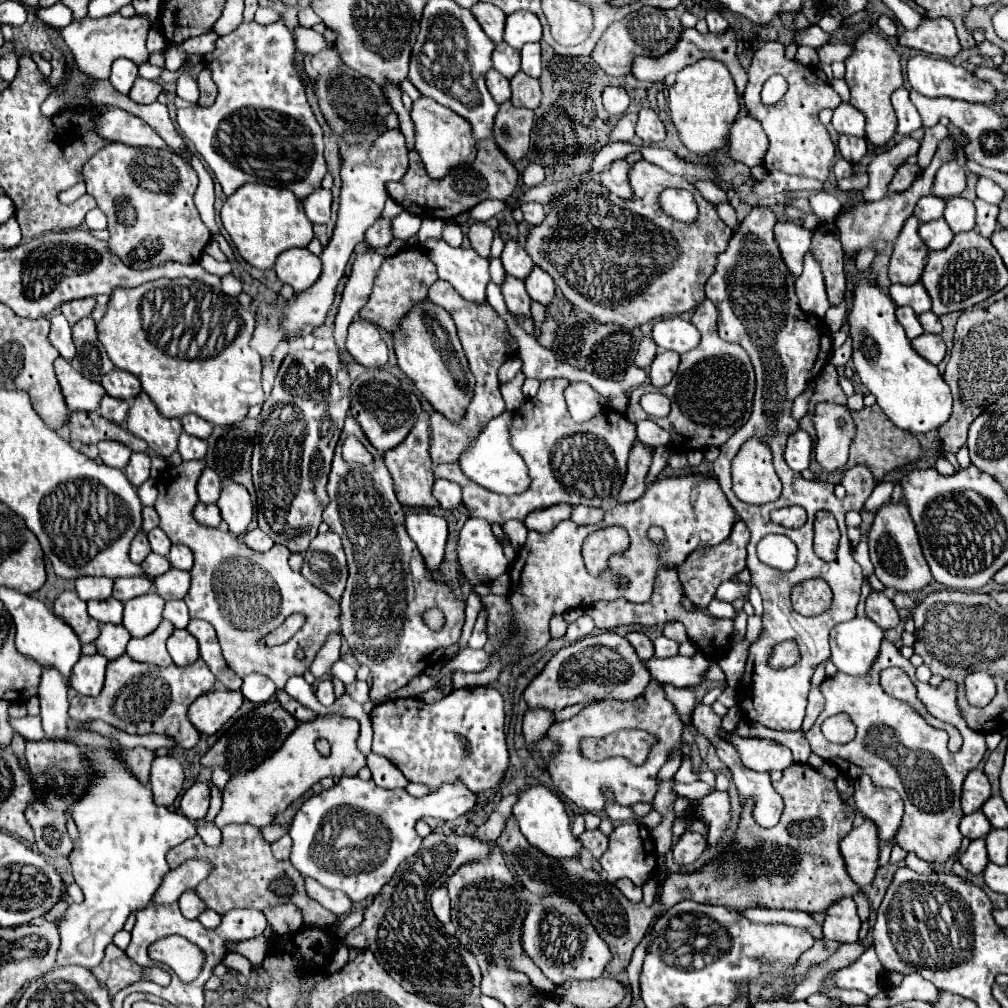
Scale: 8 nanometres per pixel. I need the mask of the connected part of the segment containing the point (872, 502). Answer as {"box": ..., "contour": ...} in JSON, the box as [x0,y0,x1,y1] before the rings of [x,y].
{"box":[863,480,893,514],"contour":[[[881,480],[875,488],[873,488],[873,492],[871,492],[871,496],[865,500],[865,506],[863,506],[863,510],[865,512],[871,512],[871,514],[875,514],[875,510],[885,502],[885,500],[889,500],[891,498],[891,492],[893,492],[893,482],[887,482],[887,480]]]}

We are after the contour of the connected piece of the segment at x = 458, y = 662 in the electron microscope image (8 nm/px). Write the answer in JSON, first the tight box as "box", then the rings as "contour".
{"box":[441,648,489,674],"contour":[[[465,648],[461,654],[455,656],[455,660],[447,662],[441,670],[441,674],[445,674],[447,670],[465,670],[465,672],[483,672],[489,666],[489,656],[485,654],[485,650],[471,650]]]}

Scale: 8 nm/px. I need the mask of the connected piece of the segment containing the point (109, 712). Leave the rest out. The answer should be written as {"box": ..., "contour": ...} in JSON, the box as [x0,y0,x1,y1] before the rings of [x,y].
{"box":[69,654,215,748],"contour":[[[127,654],[107,664],[107,678],[97,698],[75,696],[69,708],[69,716],[77,722],[103,720],[129,734],[151,734],[165,732],[173,736],[181,748],[193,748],[199,742],[199,732],[187,720],[189,704],[201,694],[213,690],[215,676],[209,666],[199,658],[189,666],[167,666],[159,668],[153,664],[141,664],[131,660]]]}

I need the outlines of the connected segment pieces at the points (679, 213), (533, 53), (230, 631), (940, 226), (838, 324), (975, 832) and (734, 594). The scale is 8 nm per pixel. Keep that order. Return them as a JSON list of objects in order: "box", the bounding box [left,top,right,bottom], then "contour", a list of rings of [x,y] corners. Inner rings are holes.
[{"box":[661,188,698,222],"contour":[[[668,188],[661,194],[661,208],[681,220],[681,222],[693,222],[698,216],[697,204],[694,200],[693,194],[684,189]]]},{"box":[521,42,541,78],"contour":[[[537,42],[521,48],[521,70],[531,78],[541,76],[541,46]]]},{"box":[155,460,341,688],"contour":[[[205,460],[167,466],[157,480],[159,498],[155,502],[155,510],[161,518],[159,526],[167,532],[173,544],[189,546],[195,556],[195,564],[191,568],[191,588],[183,600],[189,606],[191,618],[205,620],[215,628],[223,656],[239,678],[257,672],[271,678],[277,688],[285,688],[291,676],[303,676],[309,670],[327,636],[341,632],[339,600],[333,600],[329,594],[321,592],[321,588],[309,584],[301,572],[293,572],[287,564],[291,552],[285,546],[275,544],[269,552],[261,554],[251,550],[229,530],[201,526],[193,518],[193,508],[199,502],[195,486],[205,466]],[[295,612],[303,612],[307,616],[299,634],[281,646],[263,646],[259,642]],[[297,648],[305,648],[305,660],[295,658]]]},{"box":[919,218,953,250],"contour":[[[941,218],[941,220],[935,220],[935,222],[921,224],[919,226],[919,236],[923,238],[923,242],[931,250],[945,250],[953,240],[953,230],[945,222],[945,218]]]},{"box":[823,300,848,332],"contour":[[[845,300],[836,307],[830,307],[823,319],[830,332],[836,332],[842,327],[844,320],[847,318],[848,306]]]},{"box":[959,810,991,840],"contour":[[[979,810],[979,812],[973,812],[973,814],[965,816],[959,824],[959,830],[965,838],[977,840],[977,838],[985,838],[991,832],[991,824],[985,818],[985,814]]]},{"box":[715,580,749,602],"contour":[[[735,580],[723,582],[723,584],[717,588],[717,594],[715,594],[715,596],[721,598],[721,600],[727,600],[727,602],[739,600],[739,598],[747,600],[747,596],[749,596],[749,584],[741,584],[741,582],[735,582]]]}]

